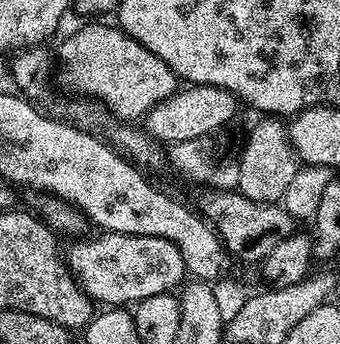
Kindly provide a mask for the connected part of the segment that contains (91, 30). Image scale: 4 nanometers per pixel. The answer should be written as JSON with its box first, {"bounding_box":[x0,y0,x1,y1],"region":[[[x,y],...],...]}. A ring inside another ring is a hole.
{"bounding_box":[58,23,178,123],"region":[[[84,23],[60,45],[58,79],[68,89],[80,93],[81,98],[95,99],[115,120],[136,123],[148,116],[148,112],[162,103],[171,93],[177,92],[178,78],[154,51],[142,47],[138,39],[126,35],[123,29],[112,25]]]}

